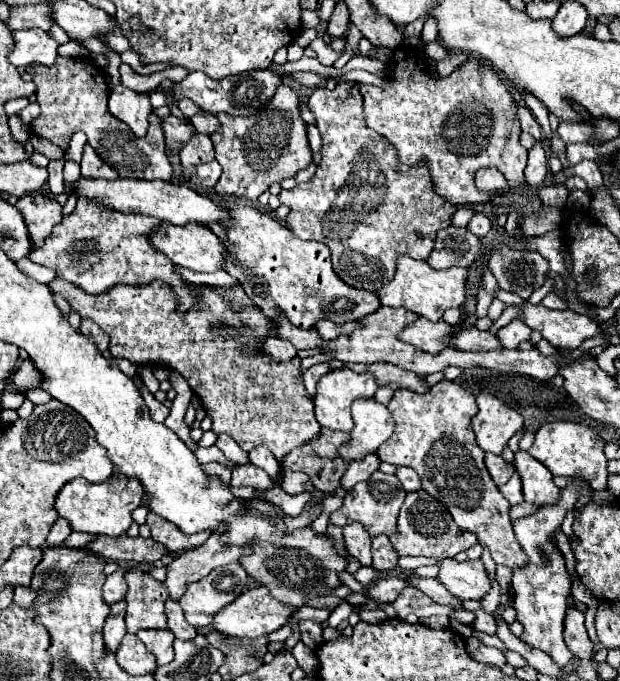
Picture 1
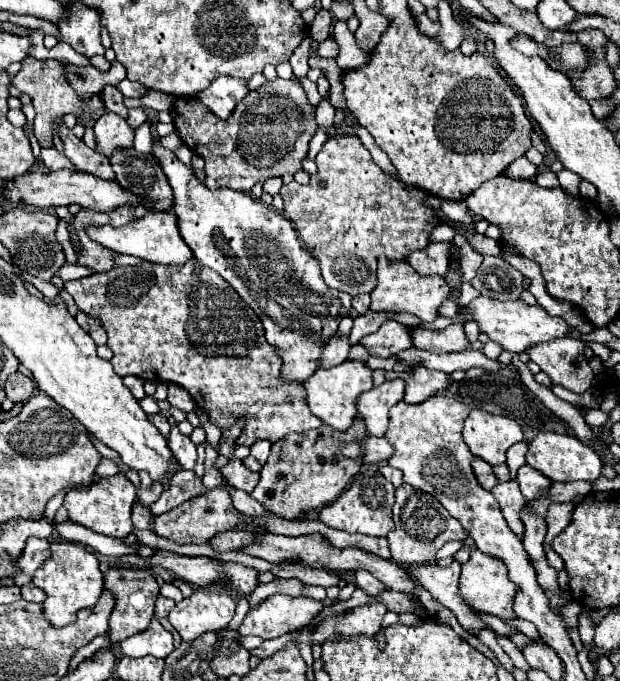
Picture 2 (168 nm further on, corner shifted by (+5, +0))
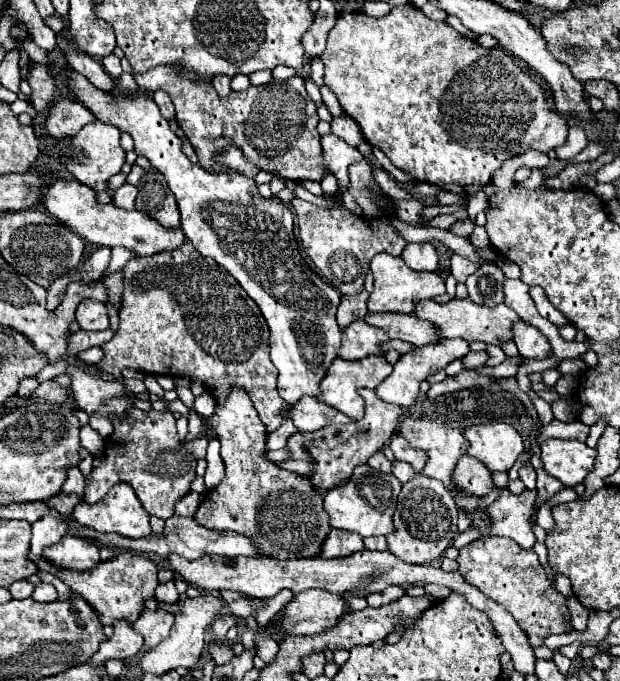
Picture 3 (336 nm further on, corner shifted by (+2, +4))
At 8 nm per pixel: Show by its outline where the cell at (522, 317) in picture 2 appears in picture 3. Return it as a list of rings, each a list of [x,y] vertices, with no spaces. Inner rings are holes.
[[[453,298],[447,304],[437,304],[435,300],[421,300],[421,302],[417,302],[413,314],[419,320],[427,320],[433,326],[437,326],[437,330],[441,330],[443,338],[463,338],[467,342],[481,340],[485,344],[497,344],[497,346],[501,346],[499,340],[511,340],[511,326],[515,322],[519,322],[519,316],[505,304],[487,308],[487,306],[479,306],[479,304],[471,302],[469,298],[465,298],[465,300]]]

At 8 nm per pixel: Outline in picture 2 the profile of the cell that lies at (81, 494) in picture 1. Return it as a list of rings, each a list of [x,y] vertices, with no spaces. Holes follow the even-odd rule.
[[[116,474],[110,478],[100,478],[90,486],[72,486],[64,496],[64,508],[68,510],[68,516],[72,522],[88,526],[98,534],[124,538],[132,532],[130,512],[132,512],[134,498],[136,498],[134,484],[124,474]]]

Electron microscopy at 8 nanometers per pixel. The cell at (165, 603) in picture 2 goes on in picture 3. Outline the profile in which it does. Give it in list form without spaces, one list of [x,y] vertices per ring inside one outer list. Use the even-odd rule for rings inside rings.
[[[175,580],[159,584],[157,590],[155,590],[155,598],[163,600],[163,602],[177,602],[179,600],[179,592],[175,588]]]

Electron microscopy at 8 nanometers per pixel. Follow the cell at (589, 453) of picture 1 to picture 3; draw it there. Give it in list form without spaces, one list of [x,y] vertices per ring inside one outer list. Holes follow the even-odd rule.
[[[547,438],[541,444],[541,460],[545,470],[563,486],[577,486],[593,470],[597,450],[579,440]]]

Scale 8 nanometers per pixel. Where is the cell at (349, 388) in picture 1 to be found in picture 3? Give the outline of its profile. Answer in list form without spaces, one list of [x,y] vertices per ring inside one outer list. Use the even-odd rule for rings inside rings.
[[[369,354],[369,356],[361,358],[361,360],[341,360],[341,358],[335,358],[333,364],[329,366],[329,370],[327,370],[327,376],[321,382],[321,394],[317,398],[321,402],[341,410],[343,414],[351,416],[353,420],[361,420],[363,412],[365,412],[365,402],[357,394],[357,388],[361,388],[361,386],[363,388],[379,386],[391,374],[391,370],[393,370],[393,366],[381,354]]]

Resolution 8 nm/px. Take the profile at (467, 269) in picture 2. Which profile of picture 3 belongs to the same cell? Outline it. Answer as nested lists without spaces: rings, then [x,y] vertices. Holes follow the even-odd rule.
[[[453,254],[453,258],[451,258],[451,274],[455,276],[457,282],[465,282],[467,276],[471,276],[475,270],[477,270],[477,266],[473,262],[469,262],[467,258],[463,258],[459,254]]]

